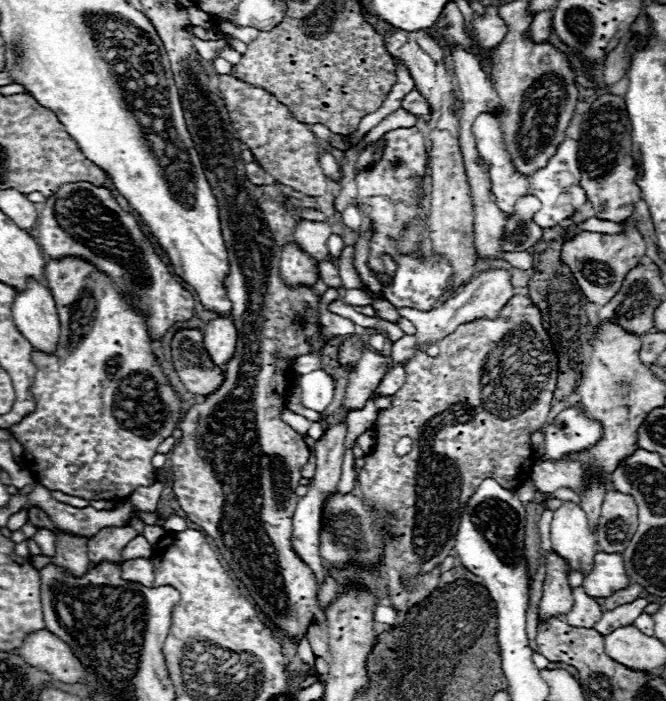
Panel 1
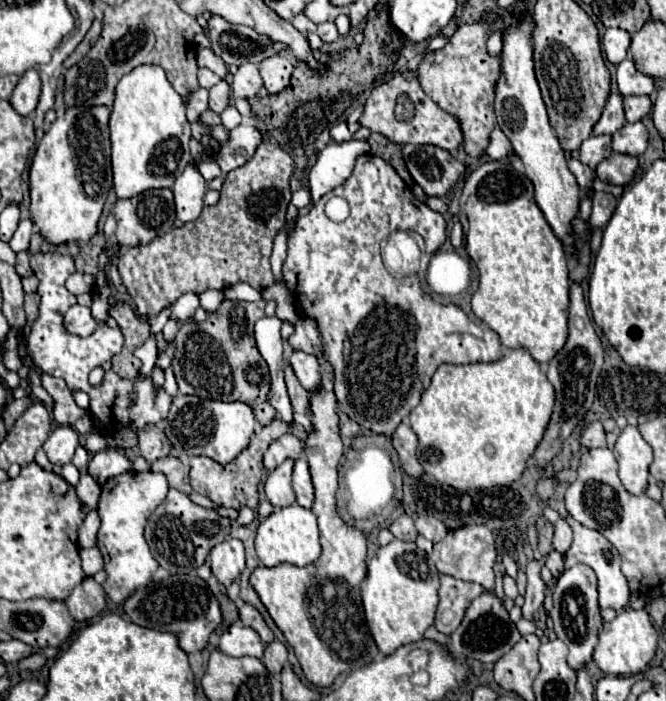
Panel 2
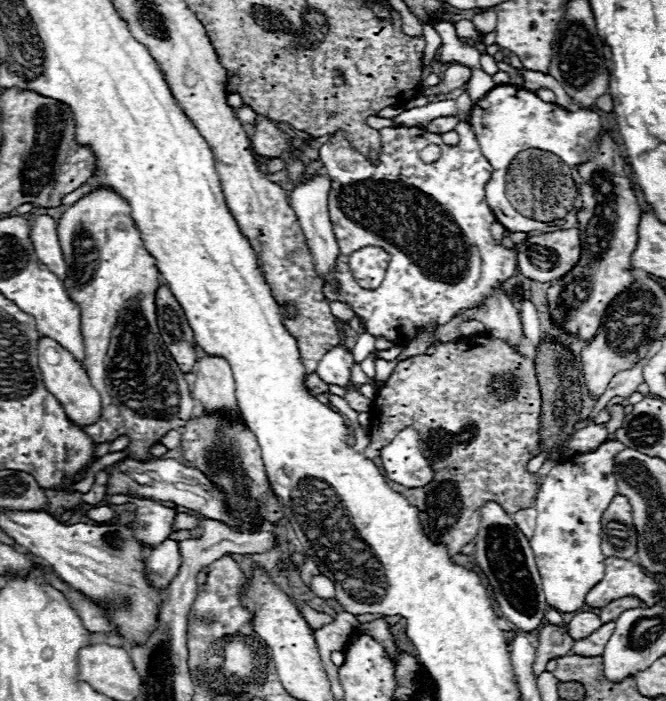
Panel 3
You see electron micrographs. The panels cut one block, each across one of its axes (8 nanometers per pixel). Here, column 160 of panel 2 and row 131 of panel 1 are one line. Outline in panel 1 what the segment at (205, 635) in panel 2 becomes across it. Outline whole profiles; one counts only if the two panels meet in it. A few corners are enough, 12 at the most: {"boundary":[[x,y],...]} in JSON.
{"boundary":[[624,96],[584,114],[580,186],[596,218],[624,222],[642,198]]}

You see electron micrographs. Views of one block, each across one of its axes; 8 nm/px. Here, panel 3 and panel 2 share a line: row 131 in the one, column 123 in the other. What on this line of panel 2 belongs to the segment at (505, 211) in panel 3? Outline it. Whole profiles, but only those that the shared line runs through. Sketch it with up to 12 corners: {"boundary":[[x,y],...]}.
{"boundary":[[162,472],[102,488],[98,548],[116,604],[152,582],[144,526],[164,500]]}

